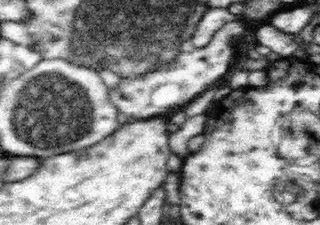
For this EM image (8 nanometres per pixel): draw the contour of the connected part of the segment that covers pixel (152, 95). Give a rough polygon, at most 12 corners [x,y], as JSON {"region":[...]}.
{"region":[[237,17],[204,48],[109,90],[132,118],[171,115],[226,76]]}

